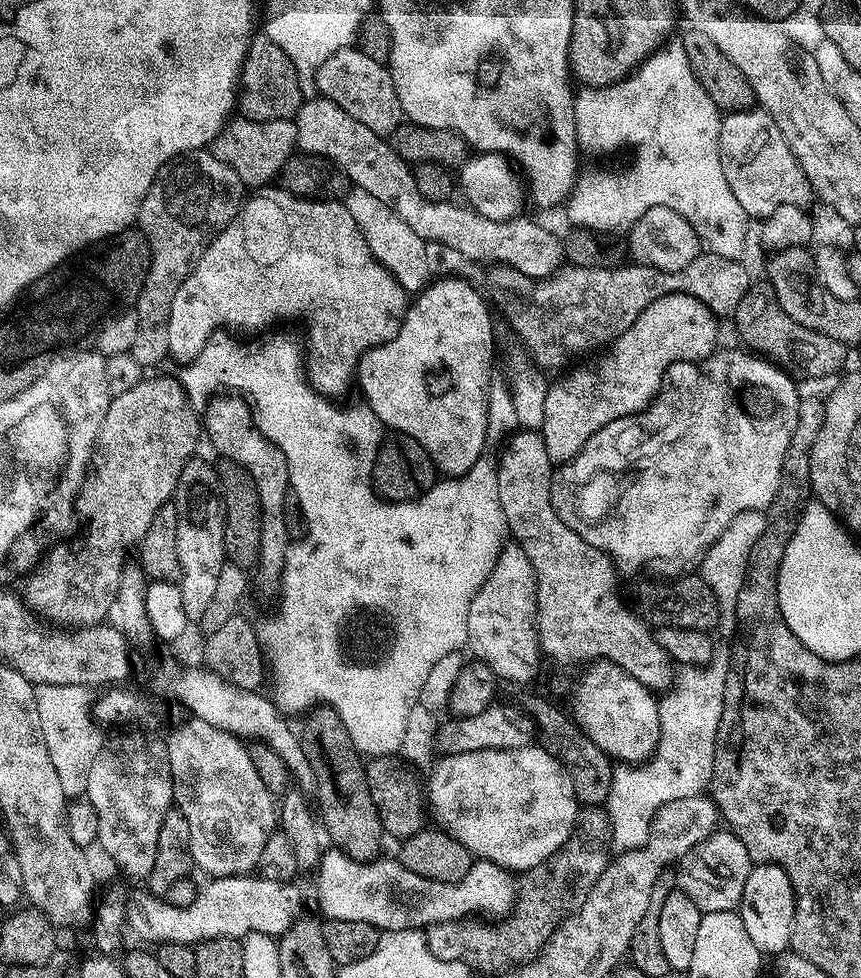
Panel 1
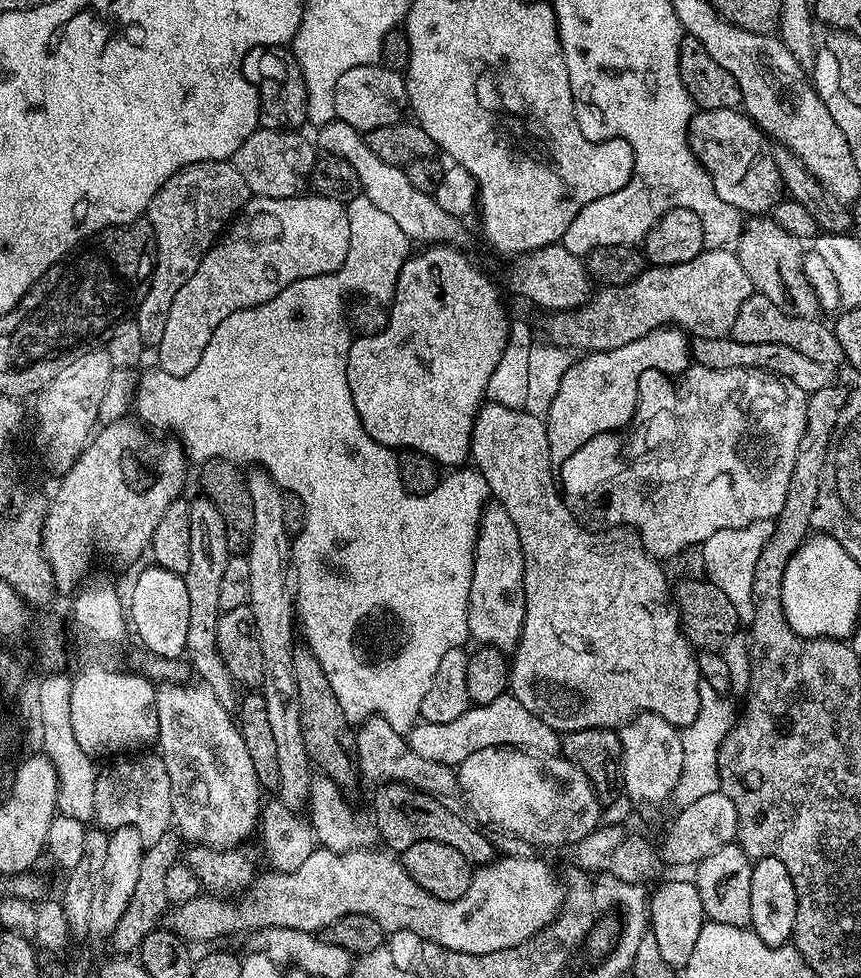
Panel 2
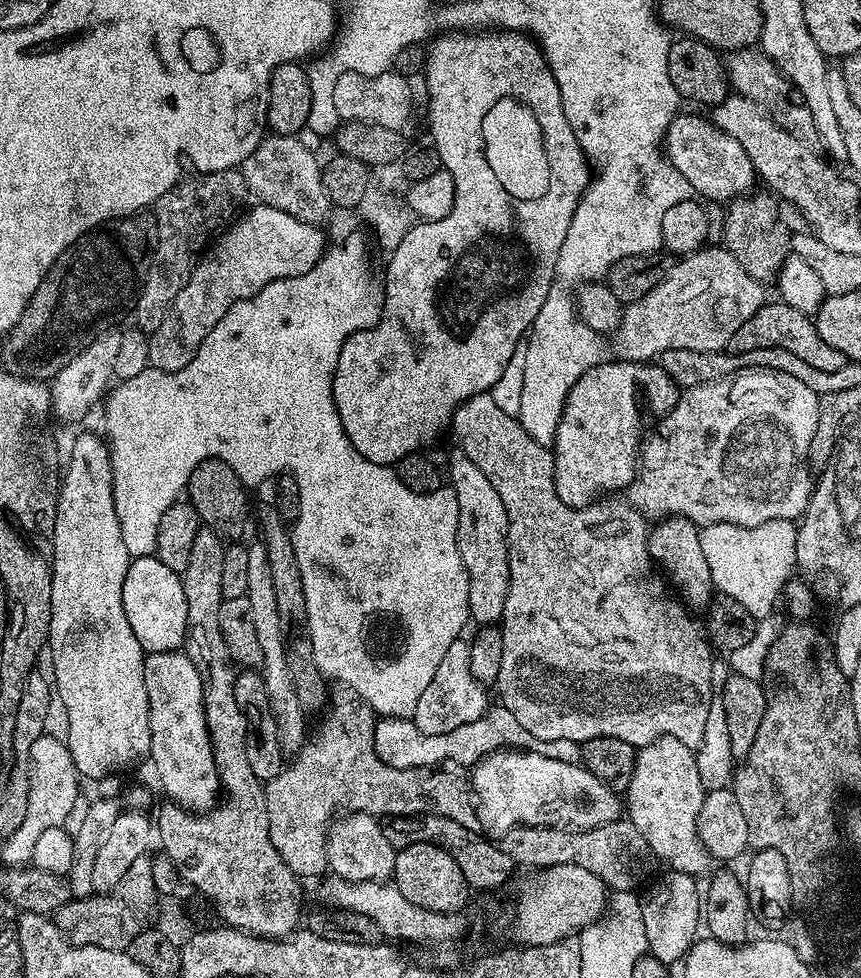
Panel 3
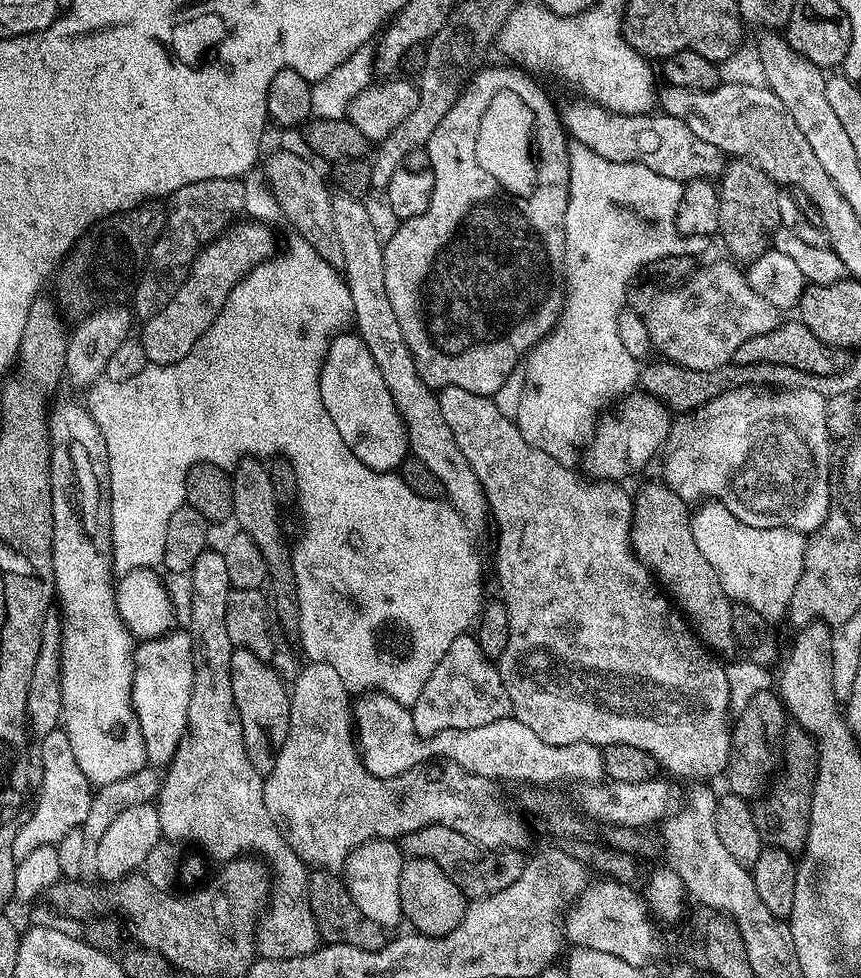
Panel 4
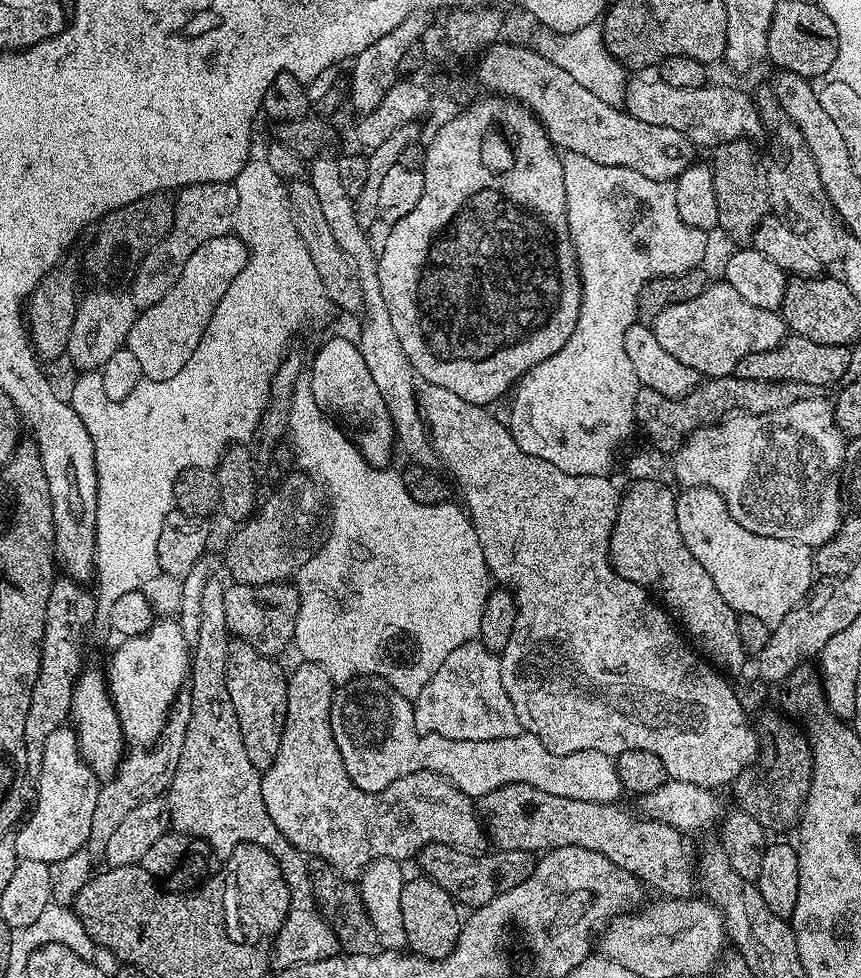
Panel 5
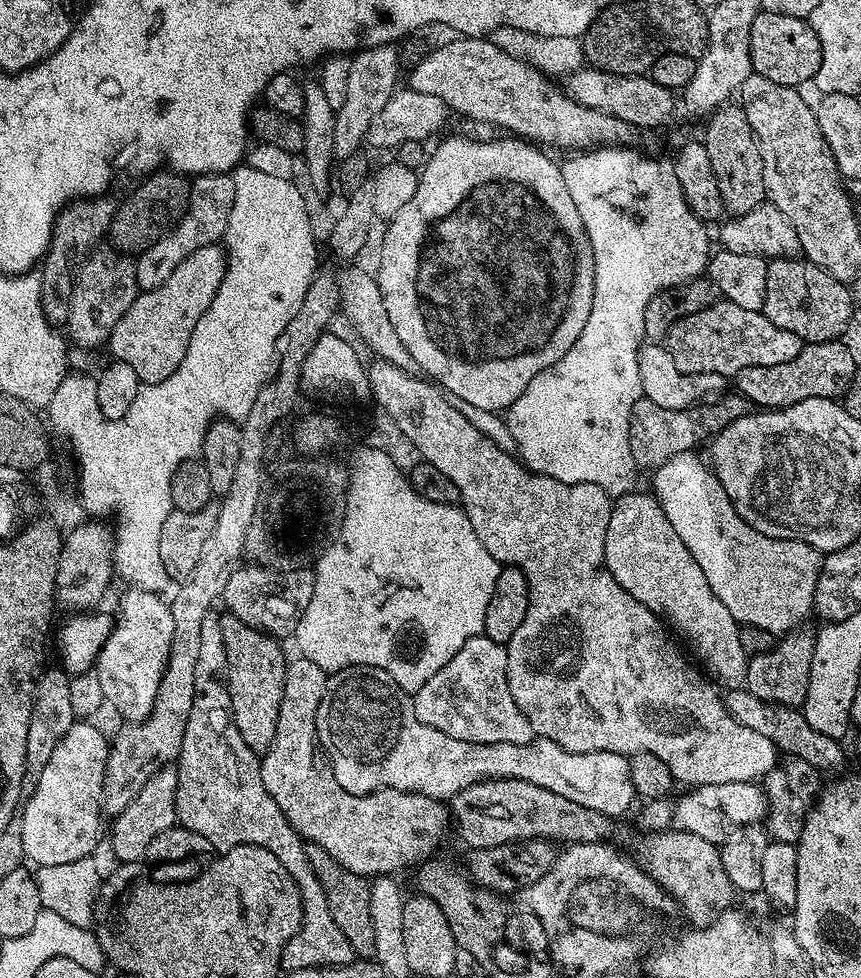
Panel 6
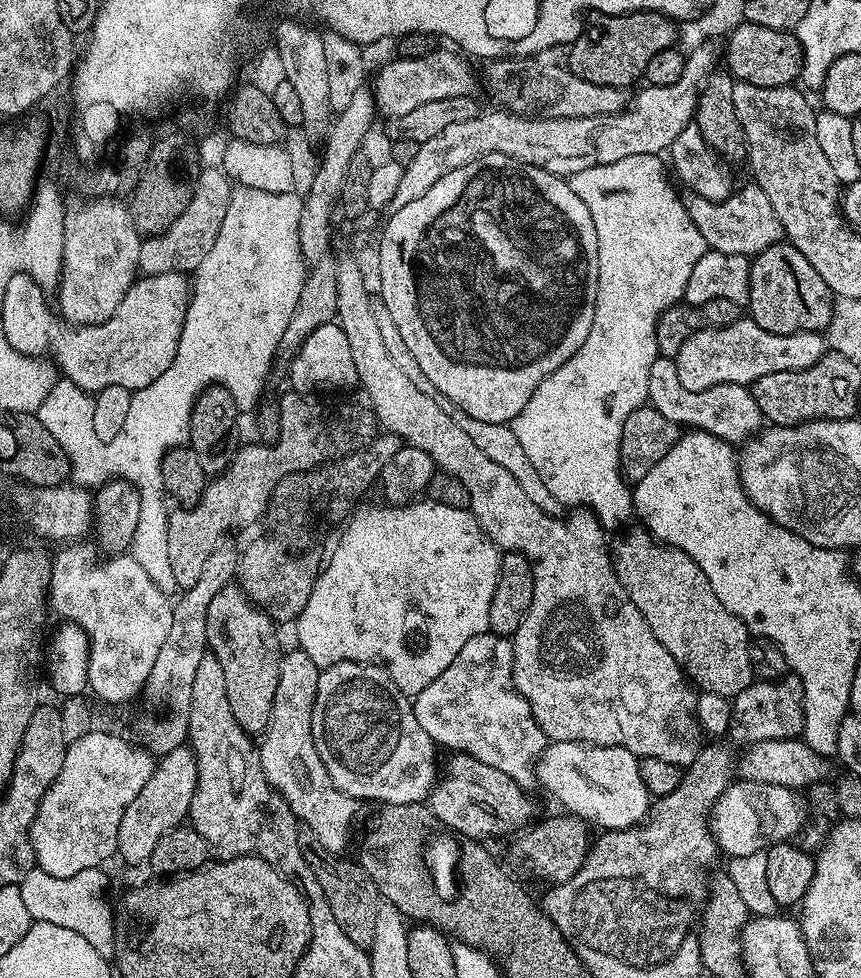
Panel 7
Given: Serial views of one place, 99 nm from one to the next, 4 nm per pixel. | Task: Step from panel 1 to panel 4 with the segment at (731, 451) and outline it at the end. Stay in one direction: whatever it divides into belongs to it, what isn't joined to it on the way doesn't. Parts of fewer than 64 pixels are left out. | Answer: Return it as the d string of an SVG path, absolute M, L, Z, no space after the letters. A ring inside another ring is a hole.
M767 386L731 388L701 408L677 415L662 449L663 483L689 502L724 504L734 518L755 528L792 528L796 532L817 532L830 506L830 477L834 467L828 445L830 426L826 422L827 399L814 390L775 389Z

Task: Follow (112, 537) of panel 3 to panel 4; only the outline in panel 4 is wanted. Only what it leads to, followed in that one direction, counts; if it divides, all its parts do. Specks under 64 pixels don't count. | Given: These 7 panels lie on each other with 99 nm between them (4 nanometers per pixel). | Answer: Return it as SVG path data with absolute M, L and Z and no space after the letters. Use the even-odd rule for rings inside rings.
M83 403L53 407L48 417L48 436L52 439L52 569L56 583L55 599L62 617L62 727L70 738L70 746L74 749L74 758L78 761L82 774L86 774L89 784L102 789L114 782L122 782L122 778L130 778L130 774L138 774L148 764L142 730L138 726L138 718L132 705L134 637L124 625L116 605L112 567L112 523L108 501L108 455L102 430L98 430L98 422L94 422Z

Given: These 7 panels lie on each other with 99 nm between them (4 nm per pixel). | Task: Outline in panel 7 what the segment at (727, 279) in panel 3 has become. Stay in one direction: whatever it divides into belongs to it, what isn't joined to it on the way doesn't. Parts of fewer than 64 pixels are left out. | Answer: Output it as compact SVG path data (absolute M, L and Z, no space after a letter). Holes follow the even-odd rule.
M741 318L733 324L724 324L721 328L703 328L694 333L686 342L682 342L682 350L678 350L675 362L678 379L690 391L702 391L719 383L738 383L751 386L758 378L771 372L789 372L814 366L821 360L826 351L826 340L818 332L791 332L789 336L770 334L762 330L751 318Z

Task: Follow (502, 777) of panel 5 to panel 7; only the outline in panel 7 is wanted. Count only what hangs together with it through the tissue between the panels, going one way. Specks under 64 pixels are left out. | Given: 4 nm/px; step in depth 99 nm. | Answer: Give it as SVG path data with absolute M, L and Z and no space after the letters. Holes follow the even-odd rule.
M343 660L321 671L318 678L318 694L314 698L314 706L312 707L312 733L314 734L314 746L318 746L318 754L326 766L330 778L340 791L345 792L348 796L352 796L357 802L380 800L376 802L379 802L381 805L419 804L427 801L433 784L437 783L438 760L436 764L436 752L438 752L438 745L432 741L430 734L426 734L426 730L422 730L422 726L418 726L418 718L412 712L412 704L409 697L396 689L394 682L381 668L375 668L372 664L359 664L353 660ZM558 740L549 743L548 747L544 749L540 759L537 760L534 769L535 779L538 784L541 784L554 799L560 800L560 804L565 813L571 814L579 818L580 820L588 821L589 825L600 827L600 830L619 830L622 828L634 828L637 827L649 815L650 812L650 797L646 786L642 782L642 774L640 773L640 760L630 750L620 748L615 744L614 746L598 746L597 744L580 744L576 740Z

